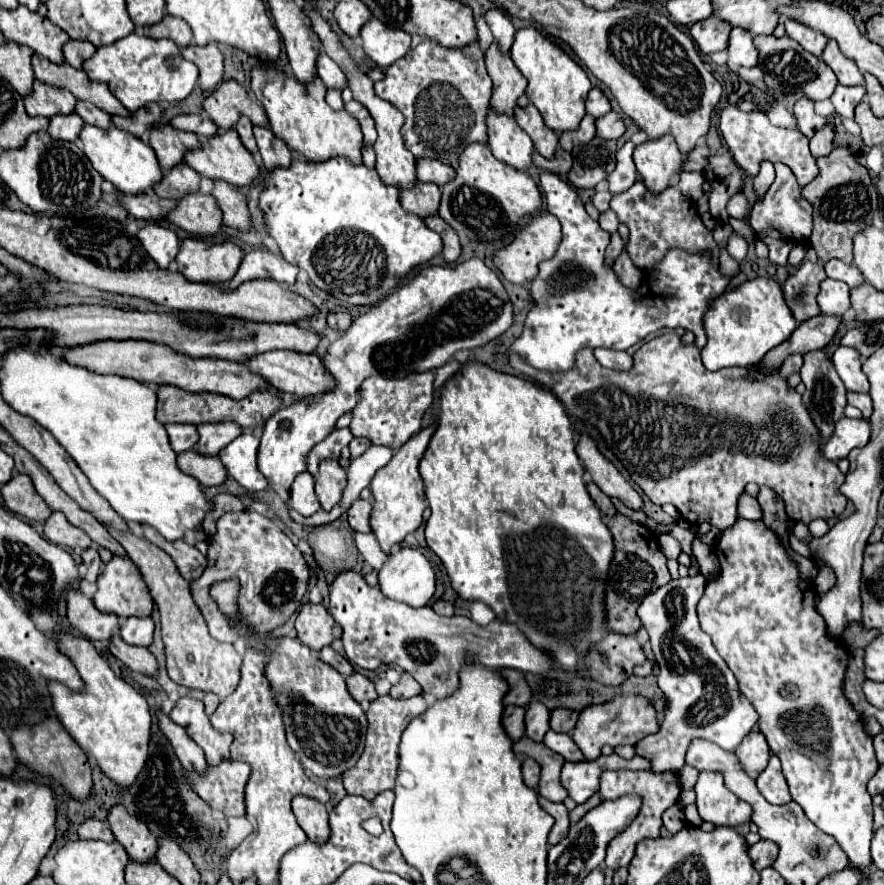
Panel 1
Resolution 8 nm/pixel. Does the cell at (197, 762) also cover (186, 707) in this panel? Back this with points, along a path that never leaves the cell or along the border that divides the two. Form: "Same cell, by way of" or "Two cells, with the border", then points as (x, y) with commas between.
Two cells, with the border (168, 712), (169, 718), (175, 724), (182, 726), (187, 731), (189, 738), (204, 752), (208, 766)

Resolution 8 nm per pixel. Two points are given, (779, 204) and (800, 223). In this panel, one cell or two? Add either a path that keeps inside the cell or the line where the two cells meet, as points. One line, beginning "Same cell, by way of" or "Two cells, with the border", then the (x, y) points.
Same cell, by way of (789, 216)

